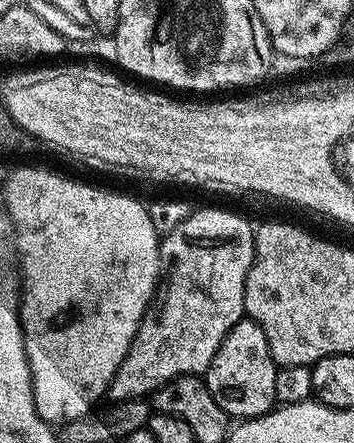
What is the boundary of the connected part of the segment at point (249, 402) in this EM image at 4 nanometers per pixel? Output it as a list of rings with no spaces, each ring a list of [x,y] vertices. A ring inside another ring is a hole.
[[[252,320],[237,321],[216,351],[212,363],[206,369],[204,380],[208,391],[216,399],[219,407],[231,419],[249,419],[259,417],[275,408],[276,375],[279,366],[274,364],[268,351],[268,339],[264,339],[264,331]]]

